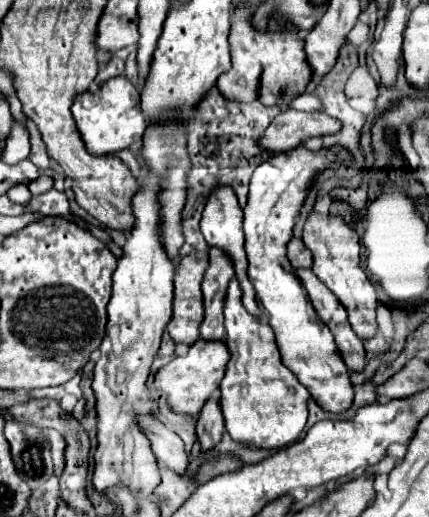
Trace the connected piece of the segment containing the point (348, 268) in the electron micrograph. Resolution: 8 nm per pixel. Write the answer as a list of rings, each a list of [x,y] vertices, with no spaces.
[[[312,210],[304,224],[304,244],[312,252],[312,272],[338,296],[342,306],[348,310],[352,330],[360,338],[370,338],[376,332],[376,290],[360,266],[360,238],[344,222],[342,216],[320,214]]]

